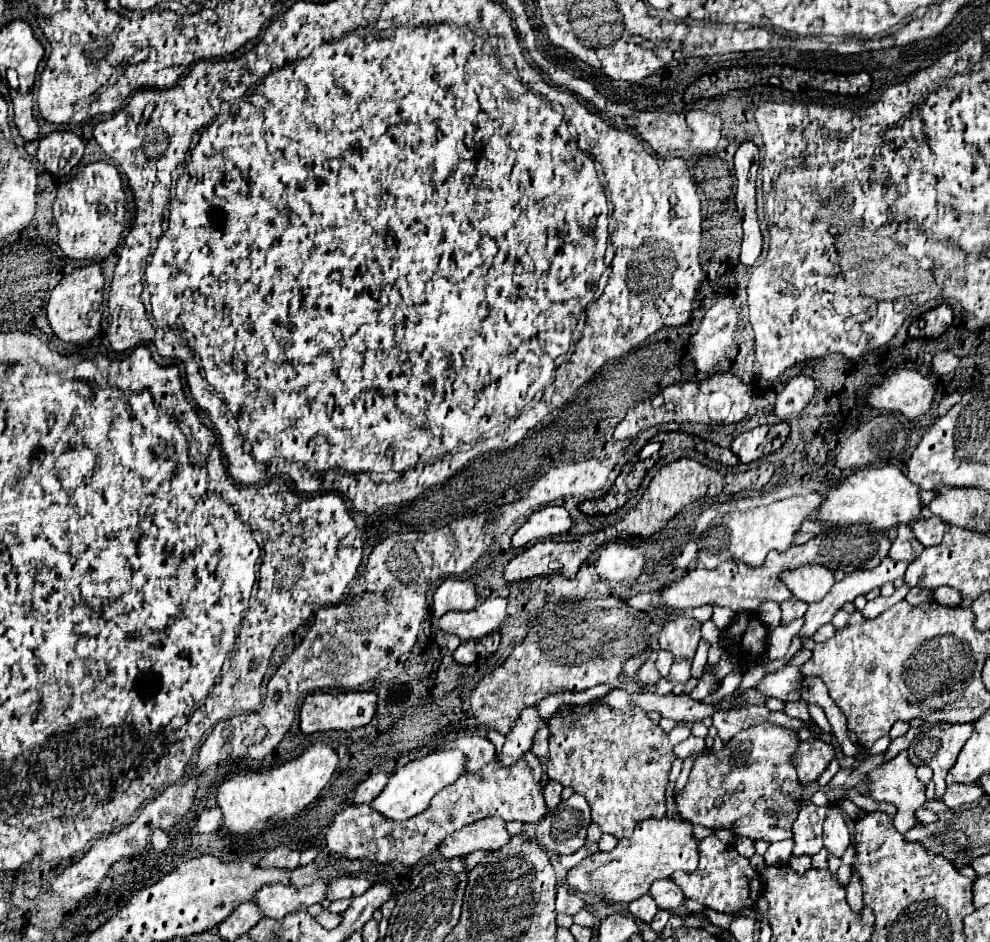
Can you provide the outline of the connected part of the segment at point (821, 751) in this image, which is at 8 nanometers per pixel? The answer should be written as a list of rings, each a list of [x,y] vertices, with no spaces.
[[[808,739],[808,741],[798,743],[798,749],[792,757],[792,763],[798,771],[798,781],[800,783],[816,781],[834,757],[836,757],[834,747],[826,741]]]

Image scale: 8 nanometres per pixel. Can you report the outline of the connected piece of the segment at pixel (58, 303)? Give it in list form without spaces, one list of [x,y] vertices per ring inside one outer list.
[[[90,263],[86,267],[74,269],[72,273],[68,273],[50,293],[48,299],[48,321],[50,327],[54,331],[54,335],[62,341],[70,341],[70,343],[84,343],[90,341],[98,331],[100,331],[100,321],[102,321],[102,313],[104,313],[104,275],[98,263]]]

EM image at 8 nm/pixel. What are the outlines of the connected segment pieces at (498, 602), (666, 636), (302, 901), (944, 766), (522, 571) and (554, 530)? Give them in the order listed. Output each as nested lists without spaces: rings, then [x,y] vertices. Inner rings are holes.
[[[488,597],[472,611],[448,611],[438,619],[438,629],[452,633],[462,641],[480,639],[500,629],[506,619],[508,601],[504,597]]]
[[[678,617],[668,621],[658,635],[660,649],[670,651],[674,661],[692,659],[700,641],[700,625],[702,623],[692,617]]]
[[[314,881],[306,887],[292,887],[292,885],[266,885],[254,893],[254,903],[262,909],[264,917],[270,919],[284,919],[290,911],[304,911],[314,903],[320,903],[326,897],[326,883]]]
[[[940,723],[934,725],[912,739],[908,747],[908,759],[914,765],[928,765],[934,769],[934,781],[936,781],[936,795],[940,799],[942,791],[946,789],[946,775],[954,767],[960,749],[970,739],[974,731],[974,725],[970,723]]]
[[[602,531],[590,533],[590,535],[582,535],[574,541],[540,541],[536,545],[532,545],[530,549],[522,551],[520,555],[516,555],[504,569],[504,579],[506,581],[522,581],[522,579],[530,579],[536,575],[552,575],[552,573],[562,573],[566,577],[574,577],[576,571],[580,569],[580,565],[602,545]]]
[[[544,507],[512,535],[512,547],[526,547],[536,539],[548,539],[558,533],[570,533],[572,519],[564,507]]]

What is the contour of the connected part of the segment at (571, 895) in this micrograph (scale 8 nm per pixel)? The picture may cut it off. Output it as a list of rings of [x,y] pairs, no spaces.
[[[568,885],[558,887],[558,897],[556,897],[556,913],[566,913],[566,915],[576,915],[584,907],[582,897],[576,897],[576,893]]]

